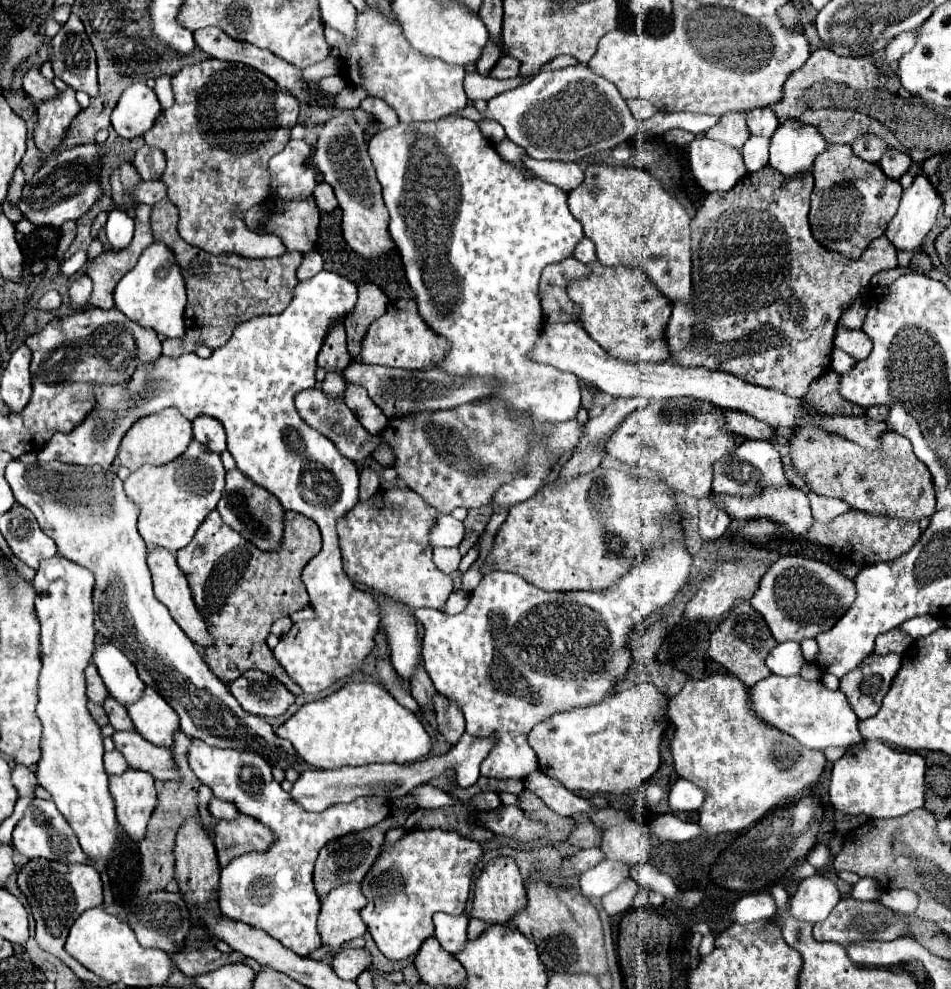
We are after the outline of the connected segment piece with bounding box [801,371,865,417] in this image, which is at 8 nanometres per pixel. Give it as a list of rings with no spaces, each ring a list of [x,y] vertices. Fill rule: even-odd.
[[[827,371],[821,377],[813,379],[809,391],[801,397],[803,409],[809,413],[823,413],[825,417],[847,415],[847,417],[863,417],[865,409],[861,405],[849,405],[849,401],[839,391],[841,375]]]

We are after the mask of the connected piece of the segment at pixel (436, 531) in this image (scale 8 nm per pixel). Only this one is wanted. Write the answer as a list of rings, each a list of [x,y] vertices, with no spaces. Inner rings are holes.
[[[437,511],[437,523],[429,533],[431,547],[457,547],[465,535],[463,523],[455,521],[451,515]]]

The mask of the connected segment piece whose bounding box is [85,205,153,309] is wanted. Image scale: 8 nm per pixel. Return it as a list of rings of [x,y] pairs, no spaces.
[[[139,205],[135,209],[135,235],[129,246],[121,251],[103,252],[103,255],[91,259],[85,275],[93,281],[93,291],[95,291],[91,293],[93,307],[101,307],[101,309],[113,307],[115,285],[127,271],[135,267],[143,249],[153,243],[149,217],[151,217],[151,207]]]

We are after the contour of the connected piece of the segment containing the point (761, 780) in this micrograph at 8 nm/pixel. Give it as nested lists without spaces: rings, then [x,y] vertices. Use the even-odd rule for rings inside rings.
[[[711,675],[699,681],[687,681],[685,687],[669,701],[669,719],[675,725],[671,739],[671,757],[675,771],[681,779],[687,779],[705,791],[705,803],[699,809],[699,825],[705,835],[733,833],[747,829],[753,821],[759,821],[771,813],[779,803],[795,799],[803,789],[817,783],[825,767],[821,751],[803,749],[785,733],[769,729],[765,723],[753,717],[747,701],[747,687],[733,675]]]

